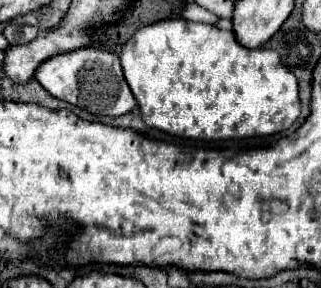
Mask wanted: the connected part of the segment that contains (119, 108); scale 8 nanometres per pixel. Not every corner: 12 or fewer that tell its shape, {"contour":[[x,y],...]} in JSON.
{"contour":[[79,48],[49,58],[35,80],[99,116],[137,108],[119,56]]}

